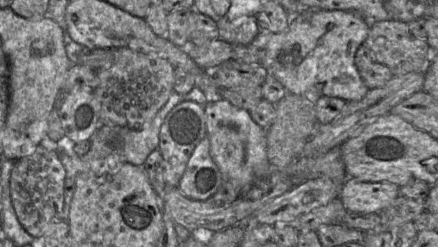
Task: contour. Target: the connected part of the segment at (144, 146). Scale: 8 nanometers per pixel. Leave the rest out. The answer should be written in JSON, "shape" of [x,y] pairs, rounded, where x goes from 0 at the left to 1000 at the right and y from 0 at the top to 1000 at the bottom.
{"shape":[[[443,352],[427,381],[406,381],[395,372],[377,429],[342,490],[336,490],[320,522],[301,522],[283,510],[253,506],[228,494],[228,510],[205,567],[208,591],[196,623],[187,632],[176,628],[160,636],[144,615],[132,619],[137,648],[151,684],[142,891],[155,895],[162,818],[171,777],[176,700],[192,696],[201,704],[231,709],[240,696],[269,680],[283,660],[299,660],[322,676],[329,672],[336,636],[349,611],[363,603],[365,526],[379,474],[404,425],[422,409],[447,413],[461,429],[470,429],[475,417],[468,381],[452,352]]]}

